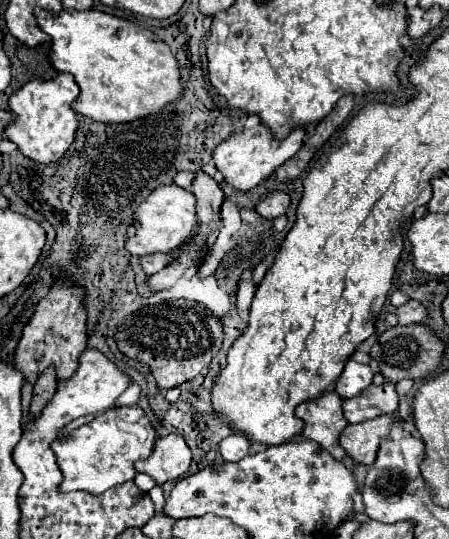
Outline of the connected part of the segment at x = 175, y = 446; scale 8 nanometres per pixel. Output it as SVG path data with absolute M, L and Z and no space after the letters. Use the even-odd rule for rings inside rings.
M170 433L166 437L158 437L154 443L154 451L148 459L136 463L138 473L150 475L158 485L166 481L176 481L190 467L192 451L182 439L180 433Z

